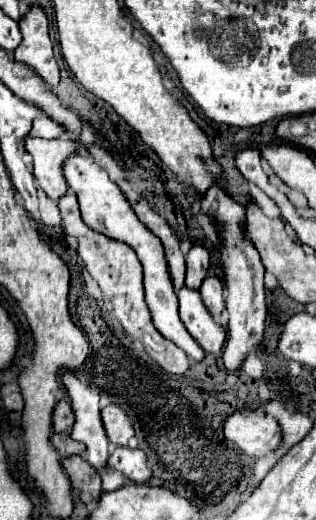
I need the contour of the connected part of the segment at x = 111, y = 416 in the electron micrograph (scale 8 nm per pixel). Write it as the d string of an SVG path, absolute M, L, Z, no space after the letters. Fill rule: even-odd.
M109 404L101 410L101 418L107 430L107 438L109 442L113 442L115 446L125 446L129 442L129 438L133 436L133 426L127 418L127 414L117 408L115 404Z

